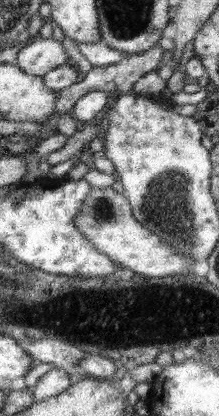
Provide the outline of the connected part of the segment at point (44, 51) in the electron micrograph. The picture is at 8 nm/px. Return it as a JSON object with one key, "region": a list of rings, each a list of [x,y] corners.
{"region":[[[38,36],[24,42],[18,52],[16,65],[25,74],[43,77],[54,68],[71,63],[71,58],[63,48],[62,42],[53,37],[43,39]]]}

